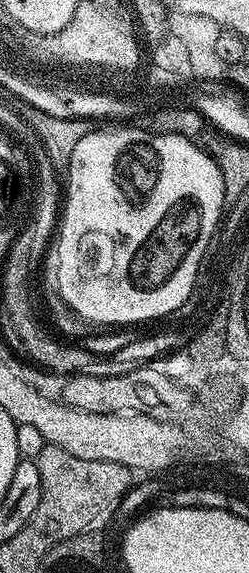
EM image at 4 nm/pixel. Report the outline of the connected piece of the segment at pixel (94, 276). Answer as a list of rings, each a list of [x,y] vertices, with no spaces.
[[[102,132],[100,136],[87,136],[87,140],[83,140],[83,144],[79,144],[79,148],[75,148],[75,164],[71,164],[71,174],[65,179],[65,199],[61,204],[61,219],[57,224],[57,235],[53,240],[53,251],[49,256],[49,268],[51,264],[51,272],[55,275],[53,291],[63,298],[81,319],[88,320],[91,323],[107,323],[120,326],[120,324],[139,324],[142,320],[159,320],[162,316],[170,317],[178,307],[185,303],[194,289],[199,263],[202,260],[202,256],[206,254],[206,248],[211,242],[211,237],[220,226],[224,216],[224,207],[225,197],[223,194],[223,183],[221,182],[221,170],[217,170],[217,162],[213,162],[213,158],[209,154],[205,154],[197,146],[193,146],[193,142],[189,142],[189,138],[178,138],[178,140],[175,140],[175,136],[146,136],[143,132]]]

